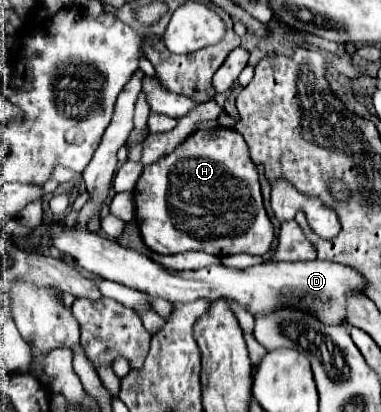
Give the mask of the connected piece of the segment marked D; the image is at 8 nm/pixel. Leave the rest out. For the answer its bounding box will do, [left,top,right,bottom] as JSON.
[50,223,364,325]

